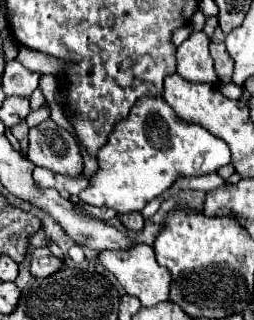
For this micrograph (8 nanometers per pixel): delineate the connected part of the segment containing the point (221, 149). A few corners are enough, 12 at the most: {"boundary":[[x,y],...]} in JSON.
{"boundary":[[143,97],[101,147],[79,199],[123,215],[231,149]]}

